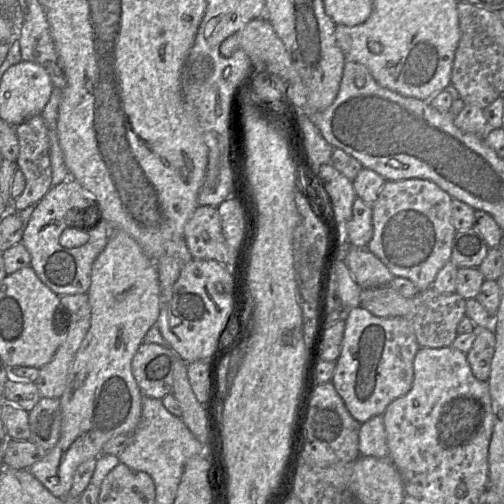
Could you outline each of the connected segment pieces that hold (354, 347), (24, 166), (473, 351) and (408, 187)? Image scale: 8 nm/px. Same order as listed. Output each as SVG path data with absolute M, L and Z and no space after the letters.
M361 306L345 313L345 331L341 353L336 361L331 382L357 422L362 424L374 416L383 415L392 401L406 395L411 390L414 380L414 358L419 348L412 325L405 318L377 317Z
M35 115L26 119L21 124L15 126L15 131L19 142L19 155L17 158L17 167L20 169L25 178L26 185L22 194L12 200L11 208L17 212L37 204L52 188L52 168L50 158L50 138L48 128L42 115Z
M492 327L477 328L476 339L466 356L473 375L480 381L488 382L495 345Z
M421 179L386 181L372 206L373 236L367 249L377 256L394 277L407 278L418 290L430 288L438 272L452 255L452 244L456 230L451 216L452 198L434 182Z

